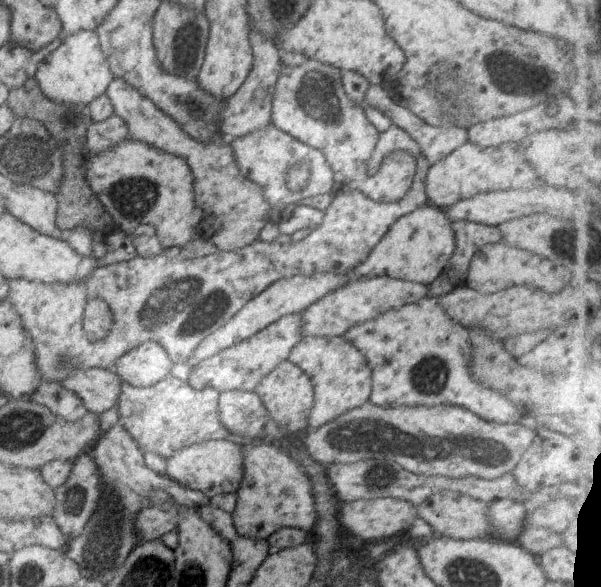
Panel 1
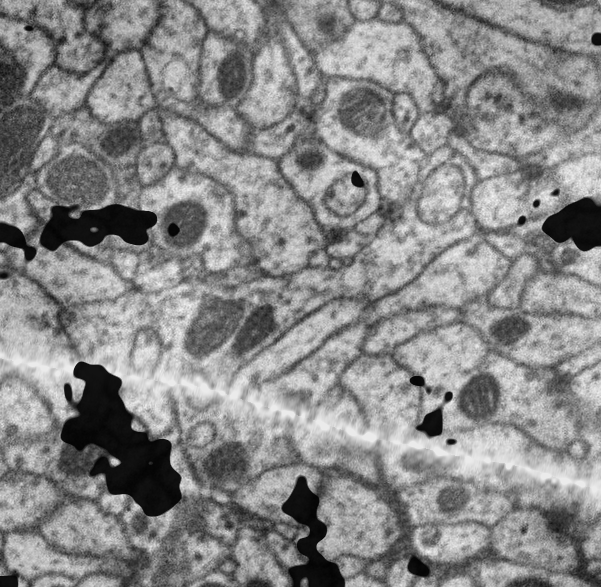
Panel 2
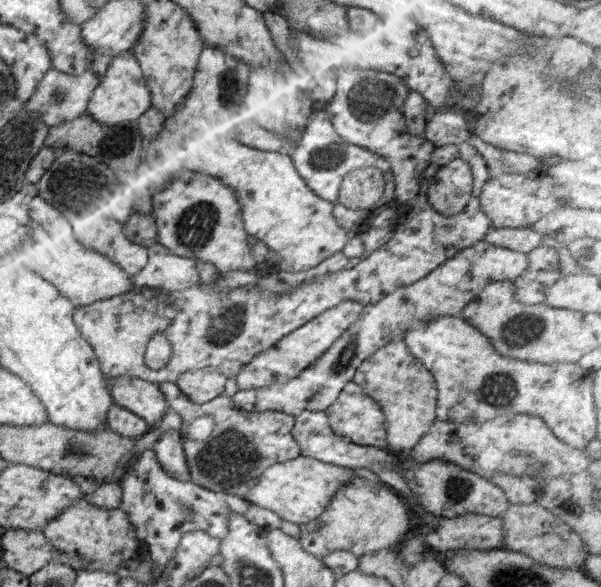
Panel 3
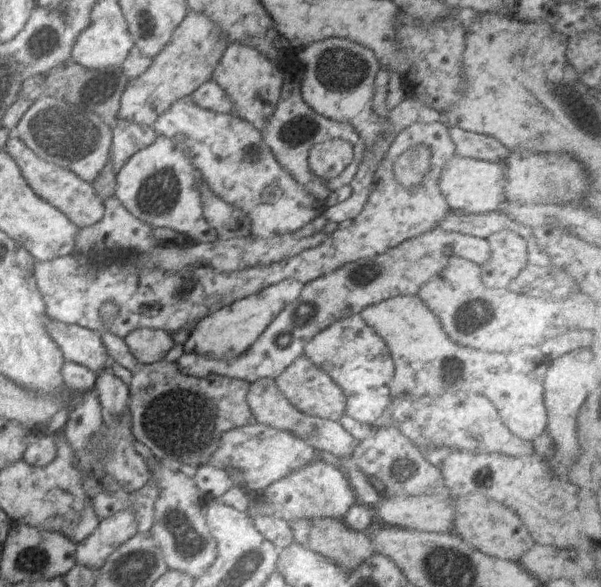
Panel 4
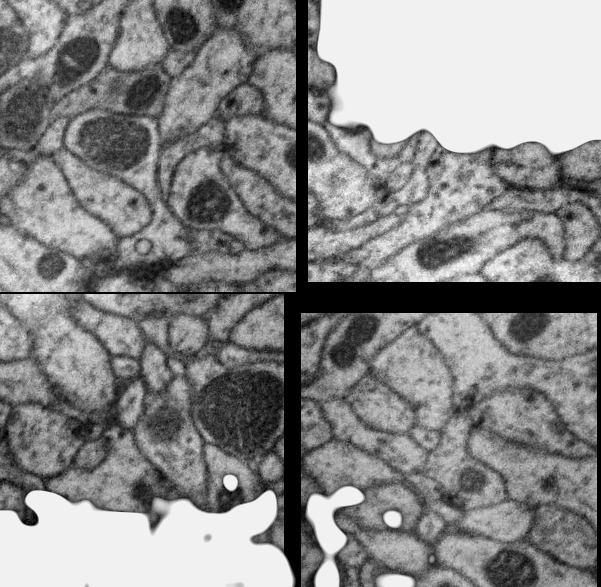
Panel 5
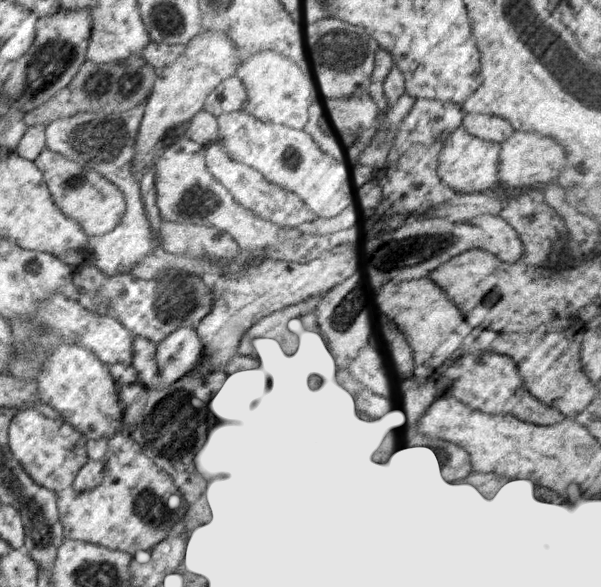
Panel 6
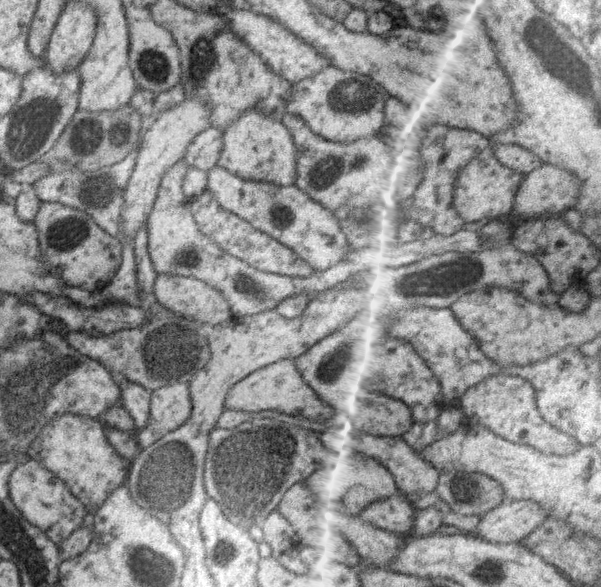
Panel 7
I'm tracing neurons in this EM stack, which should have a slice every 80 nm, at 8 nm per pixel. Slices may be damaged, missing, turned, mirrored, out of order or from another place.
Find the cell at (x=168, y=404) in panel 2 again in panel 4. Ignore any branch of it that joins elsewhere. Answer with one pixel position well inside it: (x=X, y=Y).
(x=79, y=344)

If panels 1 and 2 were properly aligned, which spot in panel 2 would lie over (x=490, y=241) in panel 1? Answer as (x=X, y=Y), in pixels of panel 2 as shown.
(x=539, y=264)

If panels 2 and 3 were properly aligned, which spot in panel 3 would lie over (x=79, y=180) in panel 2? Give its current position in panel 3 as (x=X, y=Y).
(x=80, y=187)

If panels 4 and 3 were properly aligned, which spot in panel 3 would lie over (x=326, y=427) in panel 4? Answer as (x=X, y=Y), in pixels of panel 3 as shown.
(x=381, y=453)

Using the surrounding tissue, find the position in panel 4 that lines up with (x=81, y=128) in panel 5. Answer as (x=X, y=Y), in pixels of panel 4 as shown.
(x=36, y=117)

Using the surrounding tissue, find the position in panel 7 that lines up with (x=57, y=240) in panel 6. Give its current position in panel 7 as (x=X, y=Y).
(x=55, y=292)

